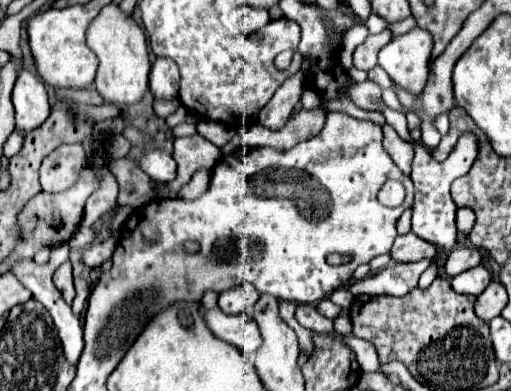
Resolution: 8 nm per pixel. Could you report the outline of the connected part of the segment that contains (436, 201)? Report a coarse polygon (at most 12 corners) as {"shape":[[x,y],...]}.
{"shape":[[382,100],[386,122],[414,146],[412,232],[450,250],[458,238],[450,184],[470,170],[470,134],[444,162],[410,138]]}

